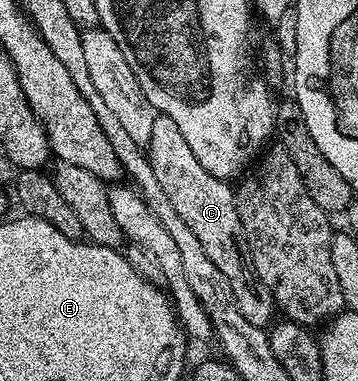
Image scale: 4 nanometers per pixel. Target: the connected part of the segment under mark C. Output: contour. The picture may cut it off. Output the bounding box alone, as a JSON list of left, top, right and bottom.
[146,115,278,330]

